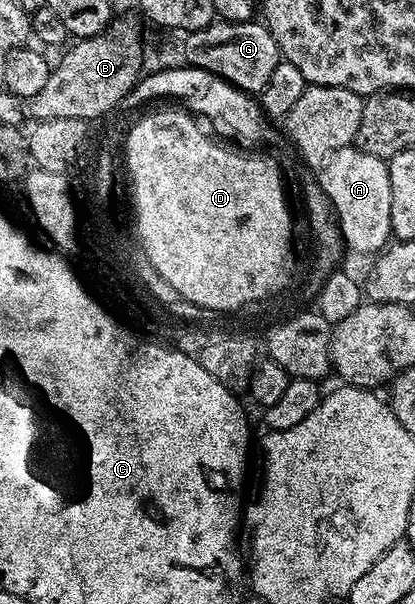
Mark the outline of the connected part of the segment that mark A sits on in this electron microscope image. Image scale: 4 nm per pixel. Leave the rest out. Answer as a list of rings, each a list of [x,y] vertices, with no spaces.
[[[356,147],[341,149],[325,162],[319,180],[331,199],[346,246],[357,253],[376,255],[390,244],[391,175],[386,158],[376,157]]]

